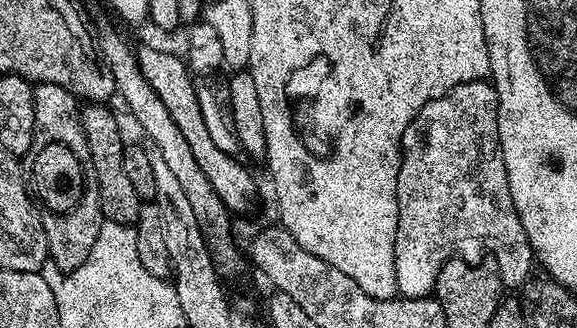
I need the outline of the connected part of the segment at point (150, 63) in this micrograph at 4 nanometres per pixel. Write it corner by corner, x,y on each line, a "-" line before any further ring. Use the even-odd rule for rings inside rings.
147,45
137,51
139,70
145,75
151,88
161,99
176,123
181,135
189,143
197,165
225,203
228,212
238,215
249,210
257,197
257,183
252,173
235,158
223,151
216,143
213,131
205,123
197,101
194,78
182,56
175,56
167,51
159,51

